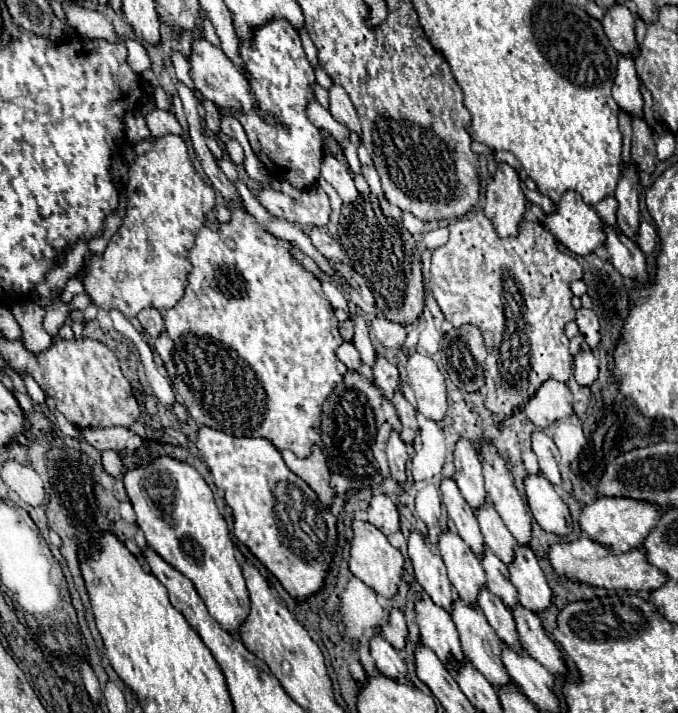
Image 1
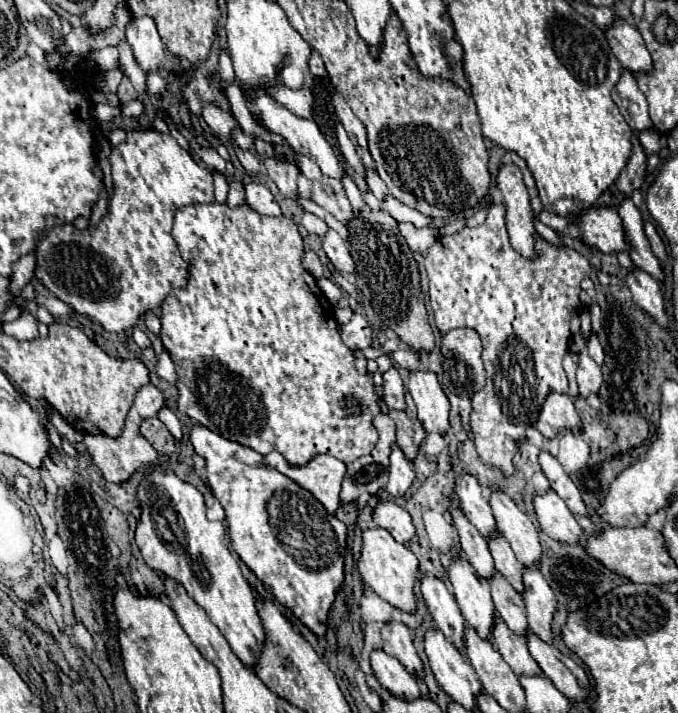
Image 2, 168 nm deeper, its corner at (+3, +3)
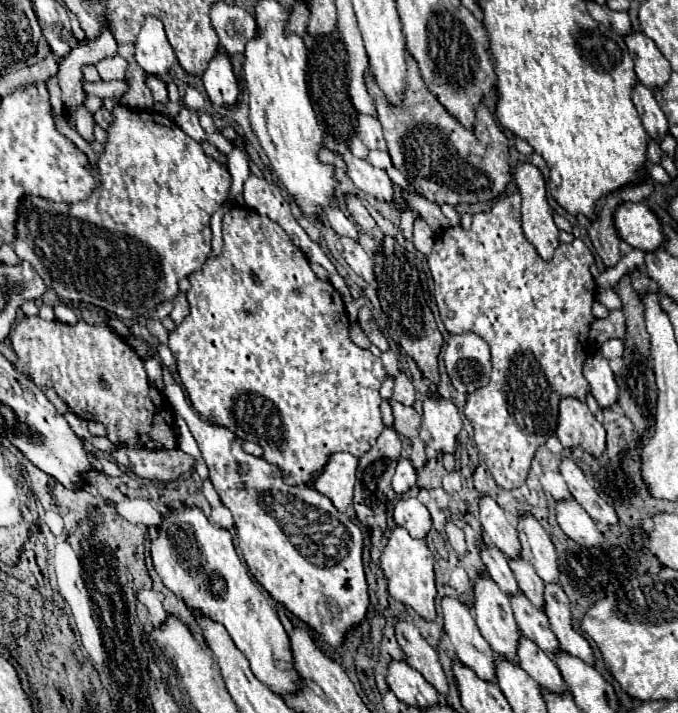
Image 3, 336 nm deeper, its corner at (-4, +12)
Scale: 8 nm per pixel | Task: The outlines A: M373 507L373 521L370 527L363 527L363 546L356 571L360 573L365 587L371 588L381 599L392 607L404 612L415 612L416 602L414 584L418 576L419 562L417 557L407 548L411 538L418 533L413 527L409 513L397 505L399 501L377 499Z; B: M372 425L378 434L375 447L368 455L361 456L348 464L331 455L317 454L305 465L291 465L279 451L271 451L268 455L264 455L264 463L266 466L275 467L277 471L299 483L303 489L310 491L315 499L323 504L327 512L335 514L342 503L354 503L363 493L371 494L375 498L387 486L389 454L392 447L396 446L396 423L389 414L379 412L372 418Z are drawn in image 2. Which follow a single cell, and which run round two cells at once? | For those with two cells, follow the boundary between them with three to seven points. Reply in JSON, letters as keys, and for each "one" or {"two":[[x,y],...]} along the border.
{"A":{"two":[[372,524],[384,528],[398,542],[406,546]]},"B":{"two":[[346,464],[339,492],[339,498],[342,502]]}}

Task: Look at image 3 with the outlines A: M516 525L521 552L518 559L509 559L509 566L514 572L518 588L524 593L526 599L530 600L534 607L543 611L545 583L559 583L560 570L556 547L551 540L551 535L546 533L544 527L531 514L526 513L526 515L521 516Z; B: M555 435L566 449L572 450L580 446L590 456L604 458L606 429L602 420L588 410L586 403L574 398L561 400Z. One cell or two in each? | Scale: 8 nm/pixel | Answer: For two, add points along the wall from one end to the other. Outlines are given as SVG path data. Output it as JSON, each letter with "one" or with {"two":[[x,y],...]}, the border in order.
{"A":{"two":[[520,557],[533,567],[537,576],[544,583]]},"B":"one"}

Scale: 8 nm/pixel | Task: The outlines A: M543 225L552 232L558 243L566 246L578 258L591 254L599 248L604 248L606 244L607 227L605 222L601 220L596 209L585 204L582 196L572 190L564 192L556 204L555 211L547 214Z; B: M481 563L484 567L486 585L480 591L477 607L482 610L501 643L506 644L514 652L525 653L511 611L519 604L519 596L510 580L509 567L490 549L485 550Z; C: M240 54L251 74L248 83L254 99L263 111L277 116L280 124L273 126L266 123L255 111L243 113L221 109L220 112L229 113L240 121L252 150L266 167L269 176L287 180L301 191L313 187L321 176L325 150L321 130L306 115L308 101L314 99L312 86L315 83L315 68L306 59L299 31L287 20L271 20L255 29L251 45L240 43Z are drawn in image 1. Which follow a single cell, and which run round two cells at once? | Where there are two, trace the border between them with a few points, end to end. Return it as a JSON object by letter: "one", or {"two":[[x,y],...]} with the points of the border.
{"A":"one","B":{"two":[[485,588],[491,591],[510,611]]},"C":"one"}

